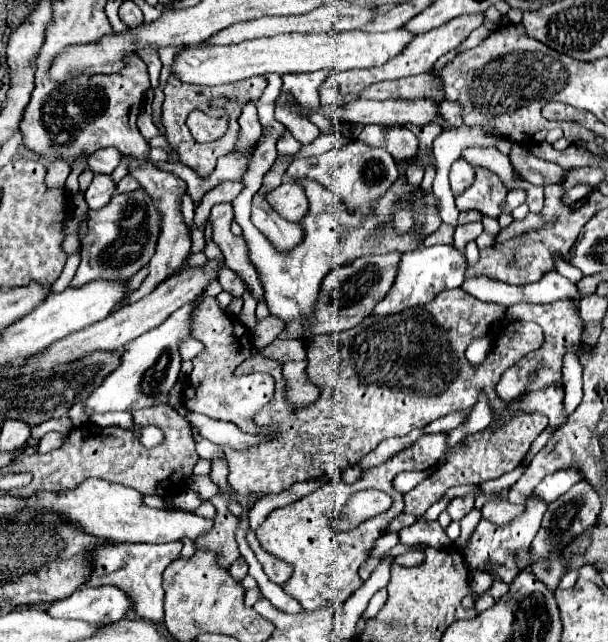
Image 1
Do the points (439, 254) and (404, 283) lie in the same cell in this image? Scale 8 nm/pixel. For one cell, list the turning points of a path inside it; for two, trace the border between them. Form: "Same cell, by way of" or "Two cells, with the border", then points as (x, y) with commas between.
Same cell, by way of (423, 261)

